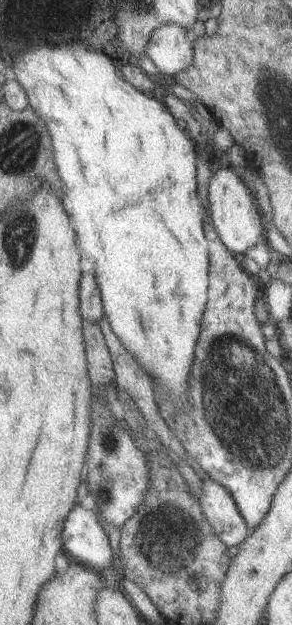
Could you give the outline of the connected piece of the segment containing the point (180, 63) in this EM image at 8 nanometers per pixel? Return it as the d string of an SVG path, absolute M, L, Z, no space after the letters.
M168 23L156 28L149 37L144 54L152 59L164 82L192 65L193 48L187 30Z

